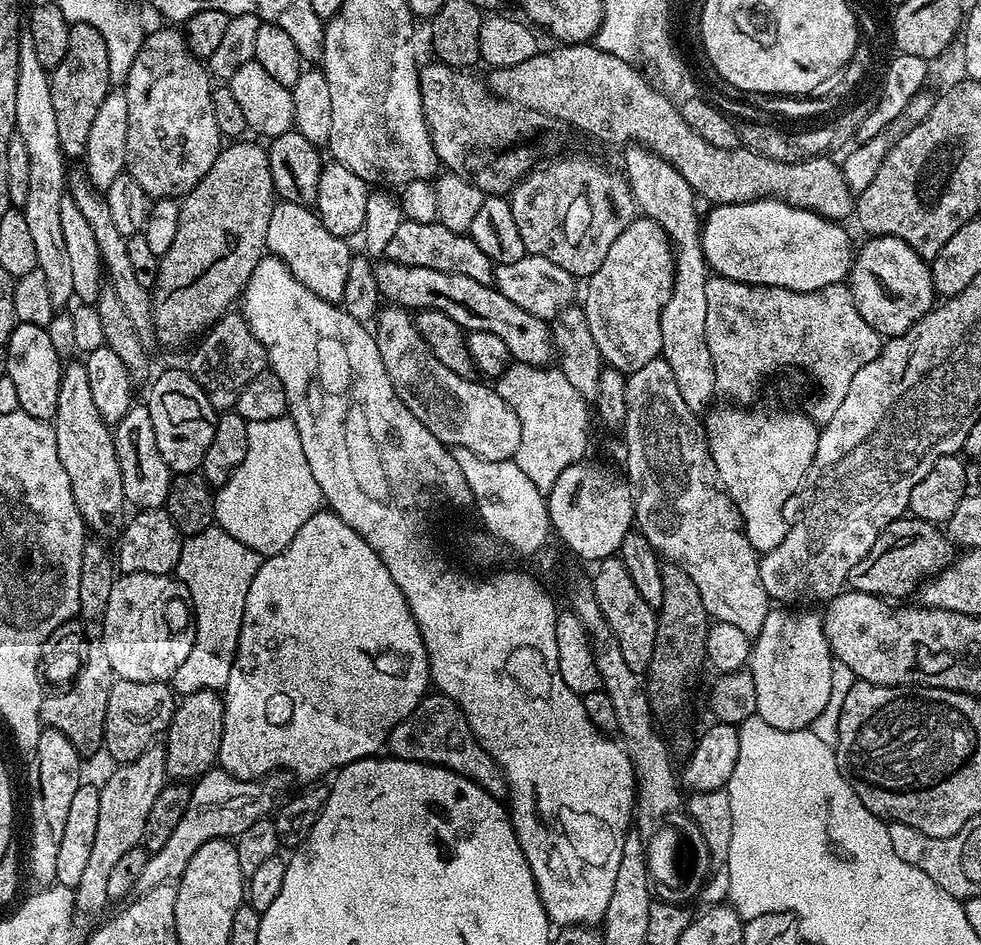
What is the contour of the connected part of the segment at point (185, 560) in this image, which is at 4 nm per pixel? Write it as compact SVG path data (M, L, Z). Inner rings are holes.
M213 526L187 537L174 573L190 590L192 611L196 618L196 637L186 662L178 666L170 684L181 697L198 690L222 690L230 678L230 666L238 650L242 630L242 614L246 610L246 594L254 574L260 569L261 555L250 546L238 542L220 527Z

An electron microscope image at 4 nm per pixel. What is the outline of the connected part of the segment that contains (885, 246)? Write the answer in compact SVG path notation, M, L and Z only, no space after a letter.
M874 236L865 241L853 255L846 281L852 291L854 306L858 306L858 314L862 314L881 337L900 336L934 307L937 295L932 269L929 261L902 242L902 238Z

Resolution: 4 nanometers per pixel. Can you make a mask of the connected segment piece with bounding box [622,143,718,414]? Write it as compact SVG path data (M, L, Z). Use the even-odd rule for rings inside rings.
M629 143L623 149L624 165L622 171L628 178L632 197L636 200L637 209L647 219L658 222L668 235L674 258L674 286L670 297L662 308L659 328L662 330L661 357L673 371L674 380L685 399L686 406L692 412L703 413L708 402L717 393L714 378L713 358L706 344L706 282L710 269L702 250L701 213L696 213L698 197L692 191L690 182L670 166L658 154L654 154L641 144Z

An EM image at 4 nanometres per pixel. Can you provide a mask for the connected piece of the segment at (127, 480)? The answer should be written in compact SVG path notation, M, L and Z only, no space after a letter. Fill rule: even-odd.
M133 403L132 409L114 426L112 438L118 466L122 470L124 499L133 509L164 508L168 502L168 491L173 478L172 469L166 466L162 454L158 454L158 438L154 438L154 421L150 419L147 403Z

